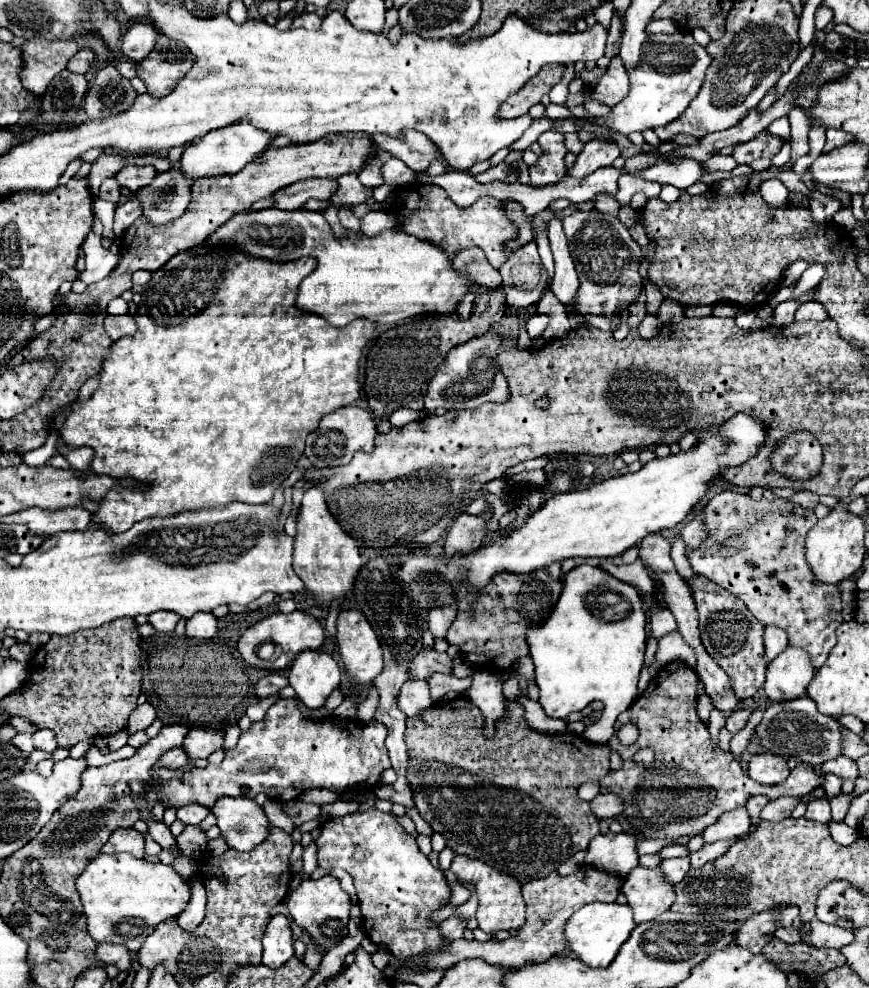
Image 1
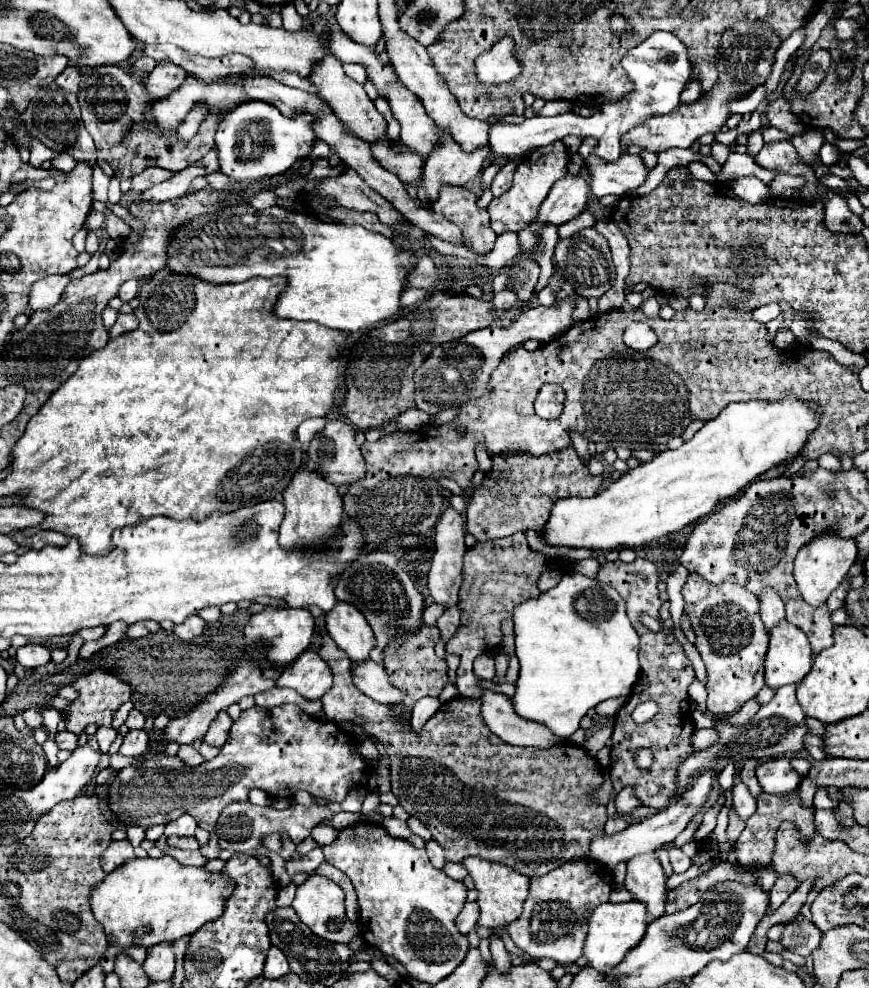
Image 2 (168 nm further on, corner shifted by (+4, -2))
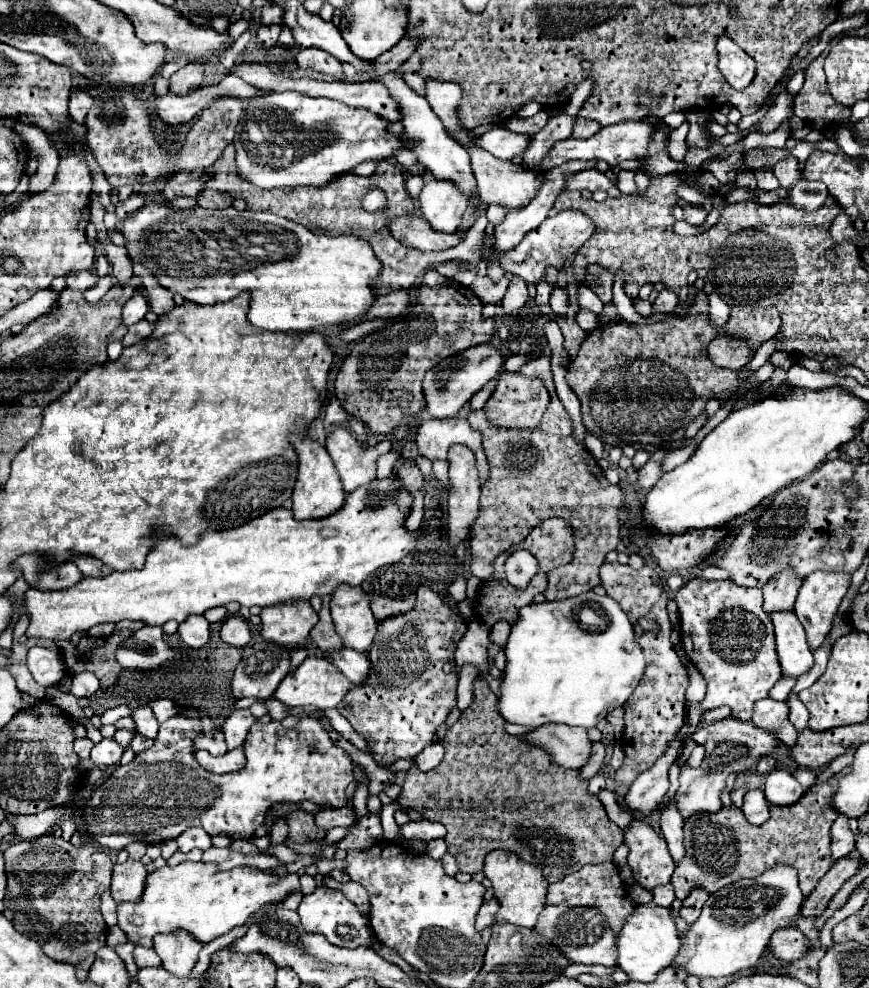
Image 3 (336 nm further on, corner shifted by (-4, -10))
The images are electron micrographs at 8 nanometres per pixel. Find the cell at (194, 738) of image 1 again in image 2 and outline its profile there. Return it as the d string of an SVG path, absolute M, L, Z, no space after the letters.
M226 710L224 712L218 712L218 716L214 718L214 722L210 724L210 730L204 736L204 742L206 744L212 744L216 748L222 748L224 742L226 742L226 738L228 738L228 734L230 734L232 724L234 722L232 722L232 718L228 716Z

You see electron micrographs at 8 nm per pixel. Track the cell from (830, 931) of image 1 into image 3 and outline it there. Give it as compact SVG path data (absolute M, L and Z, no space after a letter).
M788 926L788 928L776 930L772 934L770 946L772 946L774 956L782 958L786 962L800 960L806 952L812 950L812 942L796 926Z

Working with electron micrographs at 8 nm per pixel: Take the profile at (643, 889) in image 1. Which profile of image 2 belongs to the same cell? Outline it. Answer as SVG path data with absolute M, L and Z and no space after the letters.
M654 852L638 854L638 858L630 858L626 862L628 874L624 886L632 894L646 904L648 916L660 918L664 914L666 904L666 876L662 872L662 864Z

